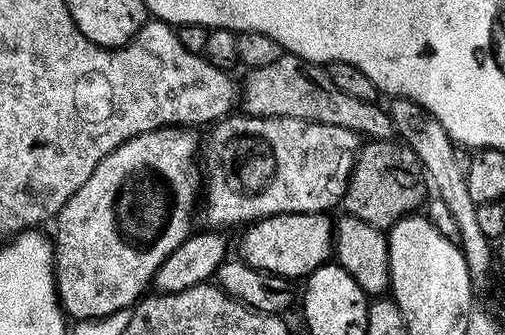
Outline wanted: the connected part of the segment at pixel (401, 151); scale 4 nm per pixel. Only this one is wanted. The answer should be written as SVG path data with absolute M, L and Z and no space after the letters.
M373 140L365 143L356 153L356 164L348 179L348 188L342 201L347 215L362 218L370 226L391 230L403 216L415 213L425 203L426 173L418 154L403 142Z

